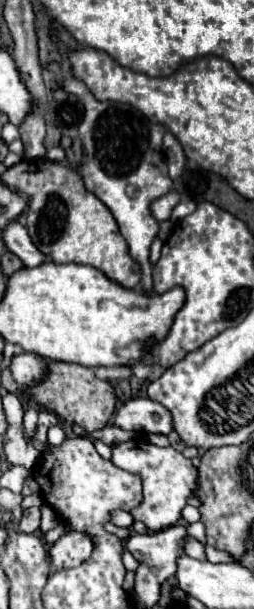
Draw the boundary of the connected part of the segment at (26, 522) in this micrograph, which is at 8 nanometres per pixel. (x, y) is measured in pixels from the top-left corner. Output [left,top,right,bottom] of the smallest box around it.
[19,507,41,533]

